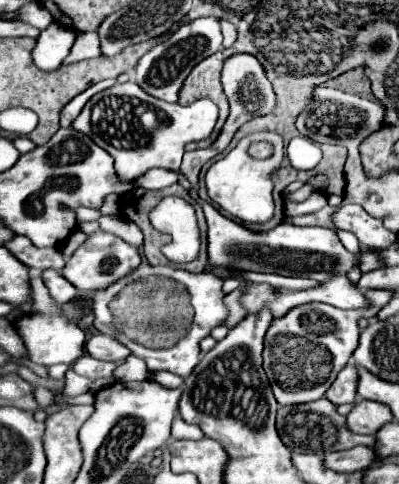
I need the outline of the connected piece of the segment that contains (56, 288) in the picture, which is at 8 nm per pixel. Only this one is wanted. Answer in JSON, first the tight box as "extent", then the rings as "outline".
{"extent":[43,270,77,304],"outline":[[[45,270],[45,272],[43,272],[43,282],[45,282],[45,286],[49,288],[49,294],[51,294],[51,298],[53,298],[57,304],[67,304],[67,302],[71,302],[71,300],[77,298],[75,286],[71,286],[71,284],[61,276],[61,272],[57,272],[57,270]]]}

